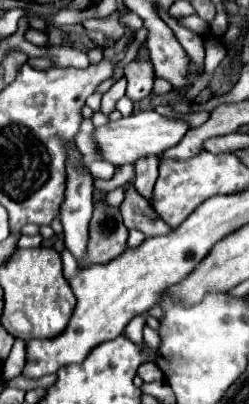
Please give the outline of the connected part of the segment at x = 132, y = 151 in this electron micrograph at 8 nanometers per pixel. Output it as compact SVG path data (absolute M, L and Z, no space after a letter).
M140 112L128 118L120 118L116 122L108 122L100 128L94 128L94 144L98 148L100 160L106 160L114 166L134 164L142 156L158 156L164 150L176 146L182 136L188 132L188 124L182 120L170 120L156 112Z

